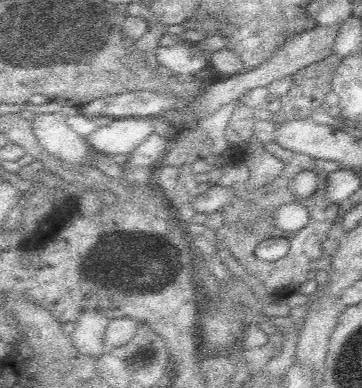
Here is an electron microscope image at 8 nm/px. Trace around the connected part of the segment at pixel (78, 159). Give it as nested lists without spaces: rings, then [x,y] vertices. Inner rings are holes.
[[[37,105],[32,106],[32,112],[35,114],[33,132],[43,146],[43,151],[58,157],[68,165],[91,163],[91,160],[88,159],[88,145],[82,137],[74,135],[74,131],[70,131],[68,127],[50,130],[50,127],[62,126],[62,123],[59,122],[65,122],[67,116],[62,120],[57,115],[54,118],[54,112],[38,114],[35,112],[35,106]],[[67,131],[68,133],[66,133]]]

